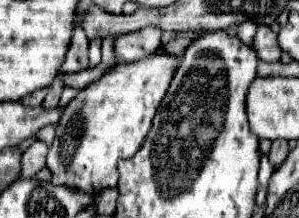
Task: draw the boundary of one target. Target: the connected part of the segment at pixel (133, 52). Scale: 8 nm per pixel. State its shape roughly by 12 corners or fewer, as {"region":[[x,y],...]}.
{"region":[[155,25],[119,35],[121,61],[137,61],[161,47],[163,31]]}

